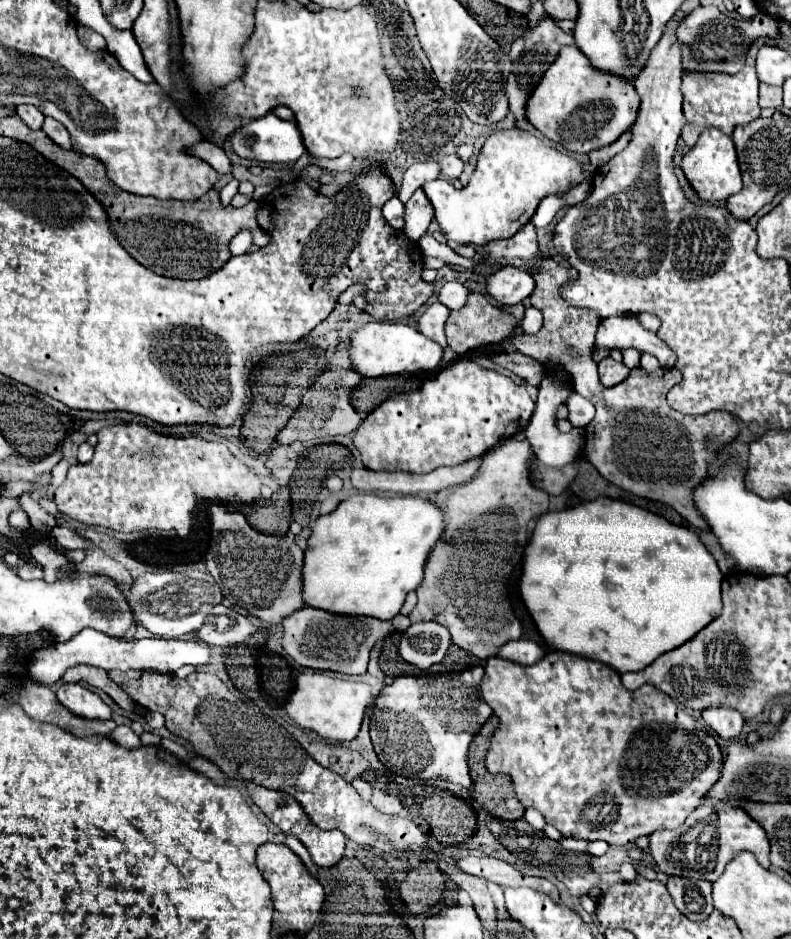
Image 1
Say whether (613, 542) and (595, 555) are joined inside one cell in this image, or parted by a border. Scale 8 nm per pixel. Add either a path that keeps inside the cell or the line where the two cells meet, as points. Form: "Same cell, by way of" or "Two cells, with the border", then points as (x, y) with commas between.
Same cell, by way of (599, 543)

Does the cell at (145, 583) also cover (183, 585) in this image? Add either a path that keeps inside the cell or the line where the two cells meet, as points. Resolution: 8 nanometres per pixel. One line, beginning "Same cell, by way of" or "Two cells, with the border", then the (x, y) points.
Same cell, by way of (178, 579)

